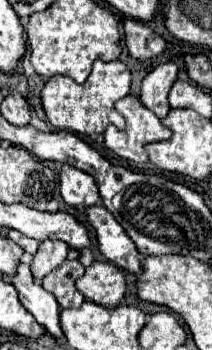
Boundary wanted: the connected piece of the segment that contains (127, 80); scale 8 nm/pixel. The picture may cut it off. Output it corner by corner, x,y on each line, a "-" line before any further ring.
96,61
84,85
78,85
74,79
66,75
52,77
42,89
42,105
50,125
60,131
92,135
92,133
104,133
108,125
116,125
122,131
124,119
114,109
114,103
130,93
130,83
132,83
130,69
122,61
108,61
108,63

